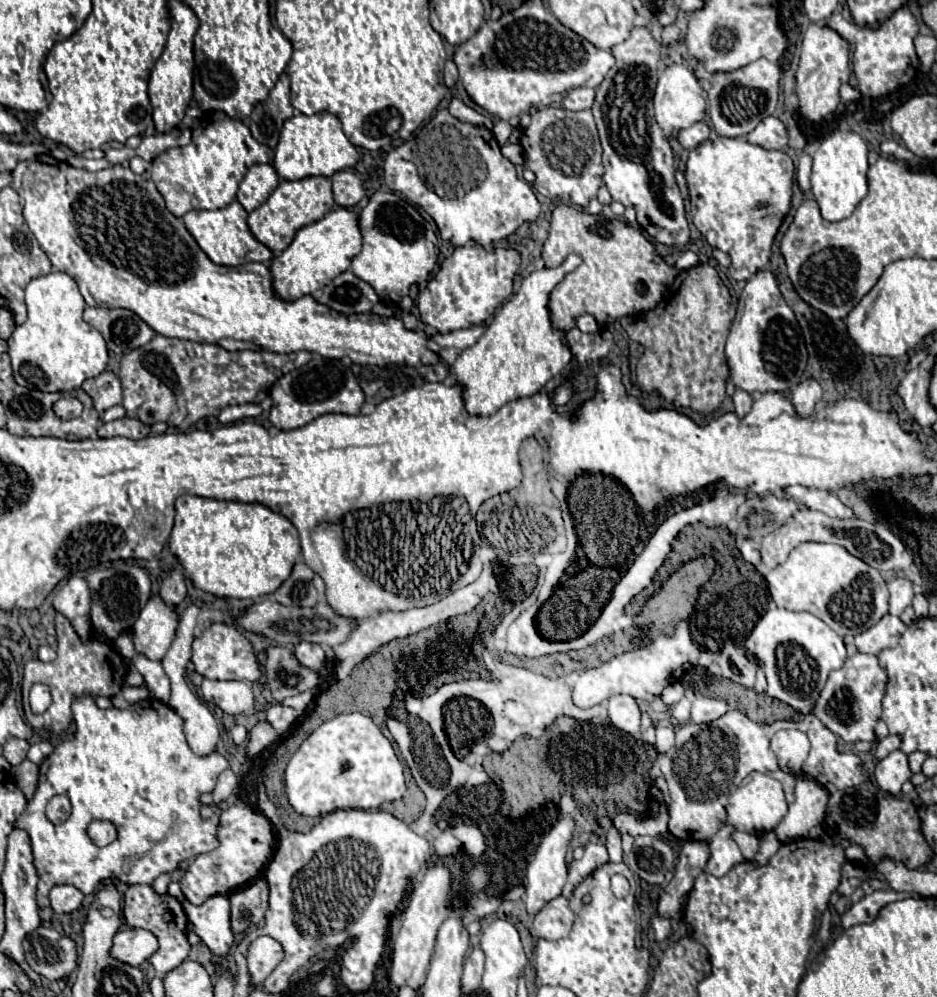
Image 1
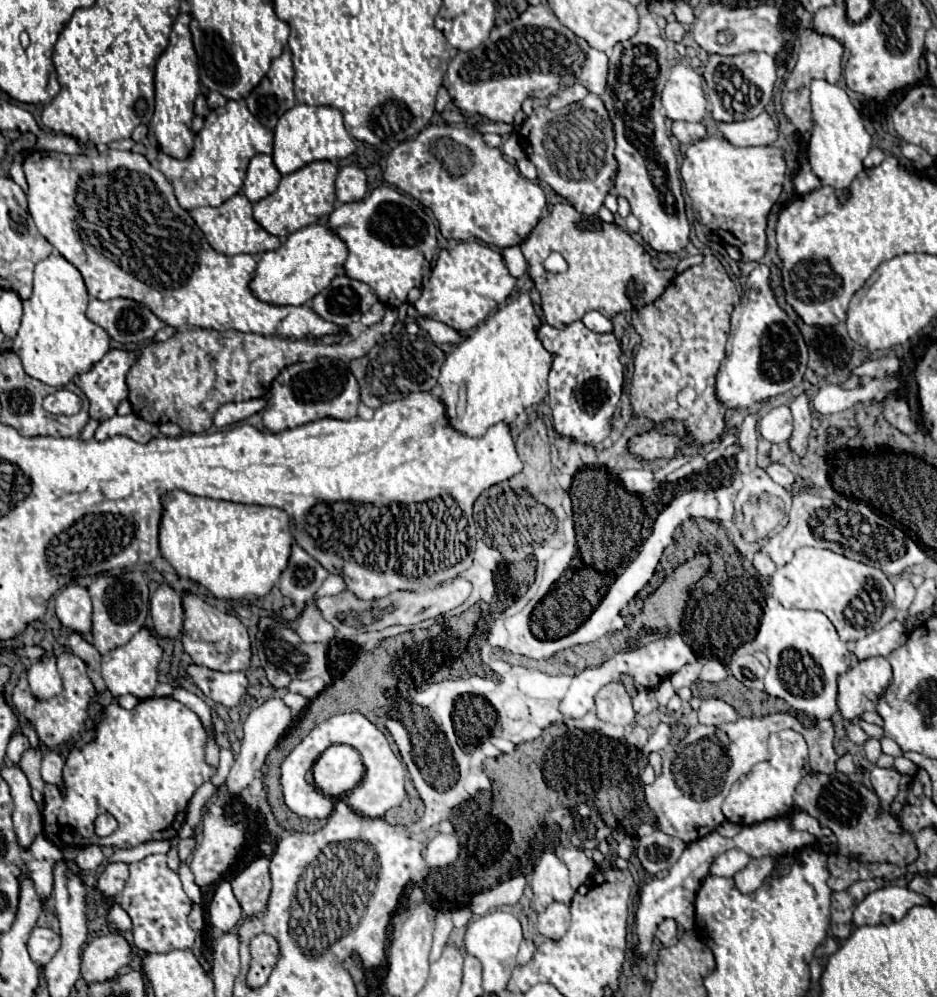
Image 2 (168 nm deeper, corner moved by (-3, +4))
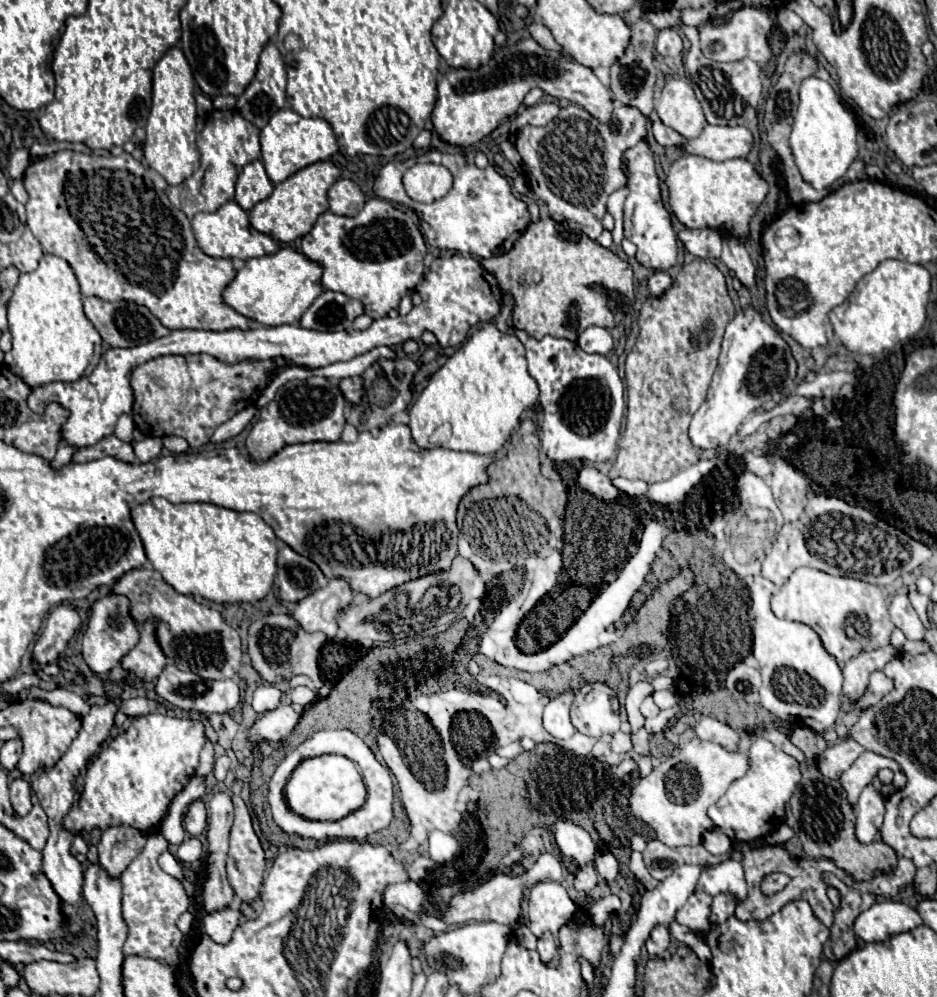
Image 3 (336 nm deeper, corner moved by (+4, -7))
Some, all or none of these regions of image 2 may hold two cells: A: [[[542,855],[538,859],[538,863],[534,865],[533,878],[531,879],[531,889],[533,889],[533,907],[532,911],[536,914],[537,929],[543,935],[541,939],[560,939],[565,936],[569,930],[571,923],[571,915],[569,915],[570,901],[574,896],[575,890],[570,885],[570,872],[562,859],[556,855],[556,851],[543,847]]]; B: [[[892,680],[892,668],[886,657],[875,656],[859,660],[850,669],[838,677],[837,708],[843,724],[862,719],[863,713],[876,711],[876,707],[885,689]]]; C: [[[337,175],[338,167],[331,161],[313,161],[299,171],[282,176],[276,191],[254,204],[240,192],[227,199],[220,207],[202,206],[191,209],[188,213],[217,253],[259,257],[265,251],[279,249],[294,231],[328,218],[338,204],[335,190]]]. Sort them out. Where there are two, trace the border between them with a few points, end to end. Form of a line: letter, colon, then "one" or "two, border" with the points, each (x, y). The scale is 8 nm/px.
A: two, border (567, 903), (565, 901), (553, 900), (542, 911), (535, 913)
B: one
C: two, border (252, 204), (252, 216), (270, 234), (274, 234), (282, 241)

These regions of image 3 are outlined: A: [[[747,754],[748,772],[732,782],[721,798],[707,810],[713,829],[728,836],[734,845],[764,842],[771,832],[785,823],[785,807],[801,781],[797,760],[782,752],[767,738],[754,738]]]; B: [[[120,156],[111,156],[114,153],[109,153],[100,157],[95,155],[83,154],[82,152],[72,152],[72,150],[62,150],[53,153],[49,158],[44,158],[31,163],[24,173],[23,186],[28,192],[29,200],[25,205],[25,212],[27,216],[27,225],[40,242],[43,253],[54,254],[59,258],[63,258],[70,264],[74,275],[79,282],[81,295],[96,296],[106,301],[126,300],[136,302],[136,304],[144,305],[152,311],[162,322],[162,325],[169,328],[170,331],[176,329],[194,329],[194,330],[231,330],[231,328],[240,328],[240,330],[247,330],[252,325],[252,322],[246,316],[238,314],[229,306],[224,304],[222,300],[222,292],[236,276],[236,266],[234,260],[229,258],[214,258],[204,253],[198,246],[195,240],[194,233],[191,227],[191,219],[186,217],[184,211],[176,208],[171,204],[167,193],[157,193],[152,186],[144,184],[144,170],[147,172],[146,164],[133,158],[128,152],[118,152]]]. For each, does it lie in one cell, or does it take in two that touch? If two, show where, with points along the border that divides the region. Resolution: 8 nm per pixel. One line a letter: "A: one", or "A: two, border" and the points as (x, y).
A: one
B: one

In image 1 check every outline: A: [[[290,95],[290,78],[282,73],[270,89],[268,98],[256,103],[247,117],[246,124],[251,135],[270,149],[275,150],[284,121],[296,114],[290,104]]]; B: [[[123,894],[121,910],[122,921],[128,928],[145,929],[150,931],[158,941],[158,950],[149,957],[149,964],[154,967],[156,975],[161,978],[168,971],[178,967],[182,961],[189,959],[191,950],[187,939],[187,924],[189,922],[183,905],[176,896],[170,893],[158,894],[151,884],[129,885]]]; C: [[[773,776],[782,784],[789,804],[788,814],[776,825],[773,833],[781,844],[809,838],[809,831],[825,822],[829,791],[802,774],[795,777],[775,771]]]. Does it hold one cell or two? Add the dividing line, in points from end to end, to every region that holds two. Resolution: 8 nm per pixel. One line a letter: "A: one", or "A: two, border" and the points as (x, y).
A: one
B: one
C: two, border (796, 777), (794, 780), (794, 799), (790, 804)

